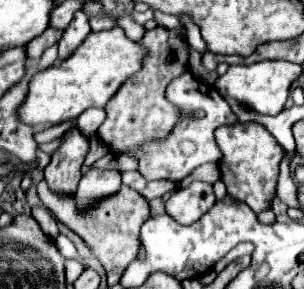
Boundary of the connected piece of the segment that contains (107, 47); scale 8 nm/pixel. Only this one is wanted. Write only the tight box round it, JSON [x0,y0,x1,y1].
[21,26,145,126]

